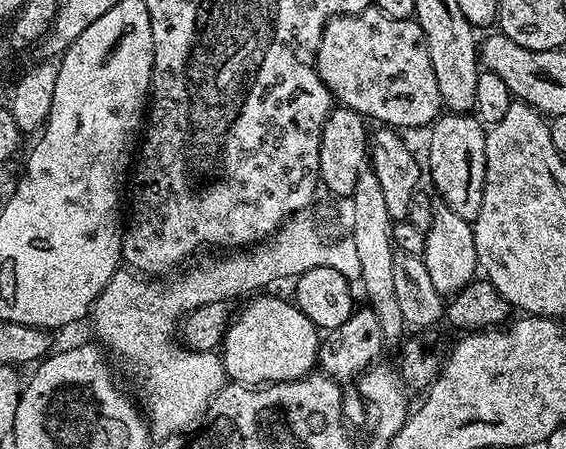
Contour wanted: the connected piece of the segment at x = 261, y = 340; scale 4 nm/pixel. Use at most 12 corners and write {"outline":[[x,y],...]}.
{"outline":[[251,297],[222,338],[230,382],[315,369],[320,331],[293,301]]}

